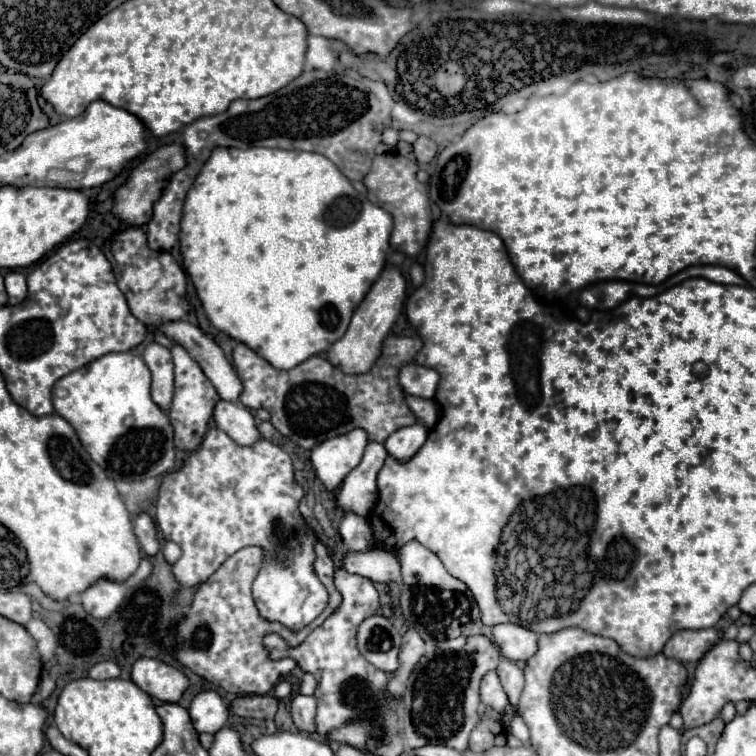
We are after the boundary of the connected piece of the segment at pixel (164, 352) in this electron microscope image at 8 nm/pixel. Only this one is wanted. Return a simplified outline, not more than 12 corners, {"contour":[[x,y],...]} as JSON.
{"contour":[[158,343],[144,349],[152,399],[168,409],[174,395],[172,355]]}

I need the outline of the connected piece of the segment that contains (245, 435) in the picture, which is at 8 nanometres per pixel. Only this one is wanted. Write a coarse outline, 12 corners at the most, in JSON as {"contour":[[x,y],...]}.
{"contour":[[218,401],[214,423],[238,445],[260,439],[248,407]]}

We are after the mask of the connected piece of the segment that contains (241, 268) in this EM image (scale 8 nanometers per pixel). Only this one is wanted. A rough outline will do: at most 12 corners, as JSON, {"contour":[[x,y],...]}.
{"contour":[[218,147],[182,207],[210,323],[338,341],[390,213],[318,153]]}

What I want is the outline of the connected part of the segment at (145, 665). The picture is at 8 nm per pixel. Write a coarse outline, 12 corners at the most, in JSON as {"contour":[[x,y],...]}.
{"contour":[[148,657],[132,665],[136,687],[162,703],[178,703],[188,679]]}

